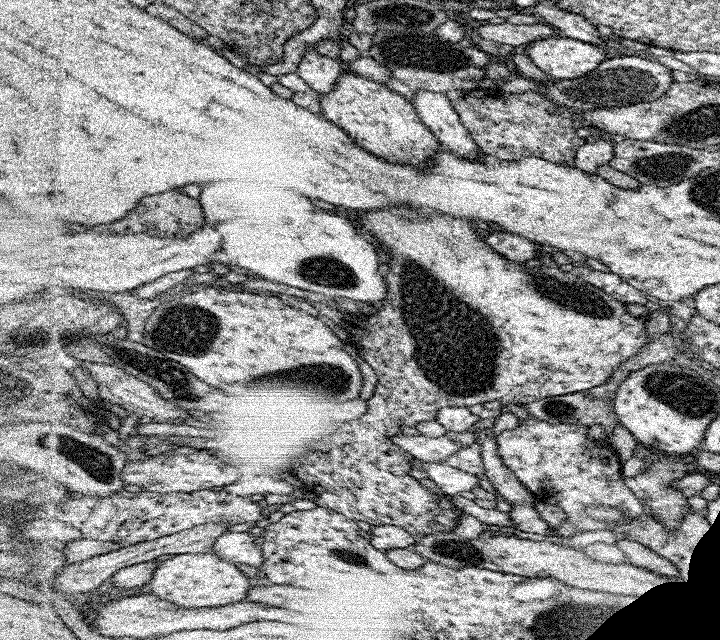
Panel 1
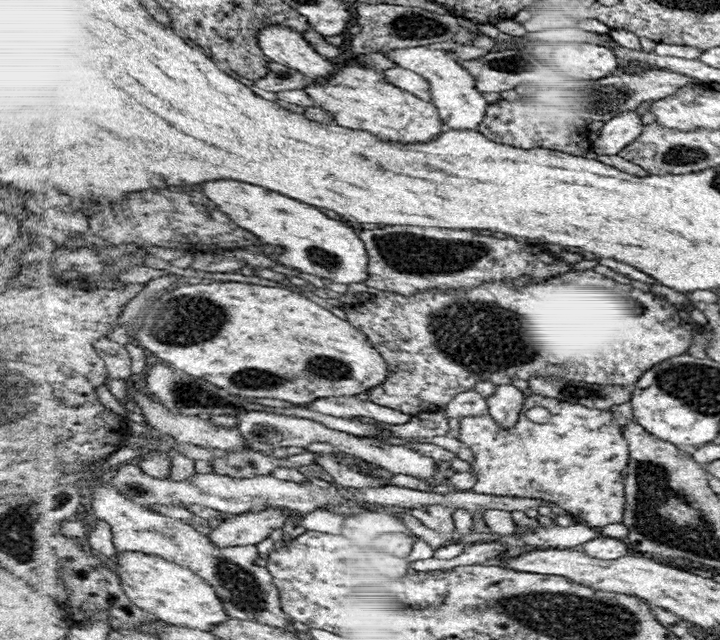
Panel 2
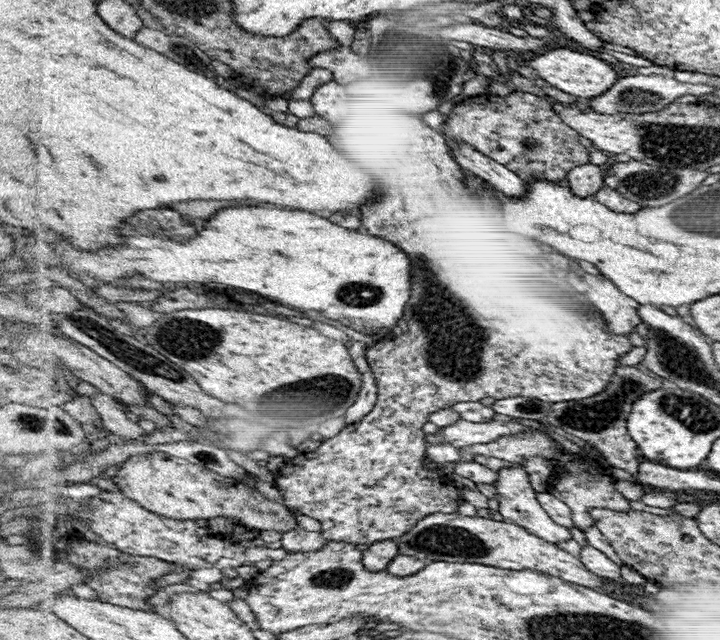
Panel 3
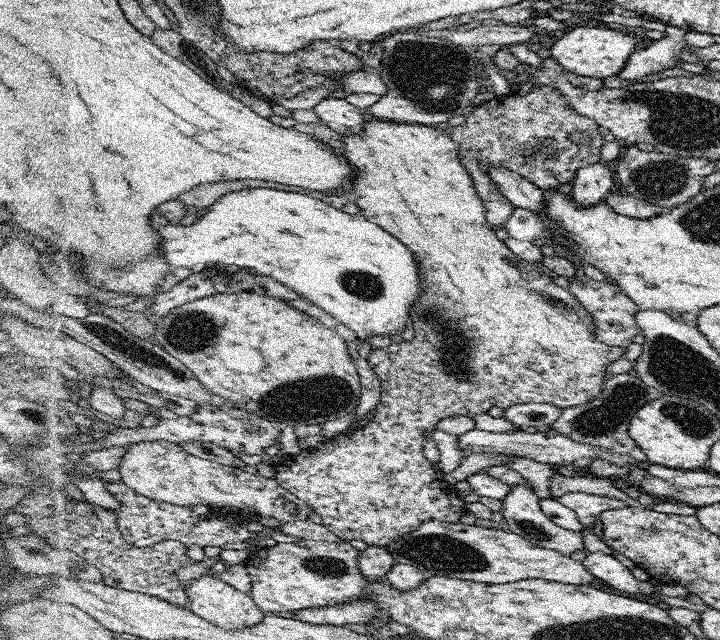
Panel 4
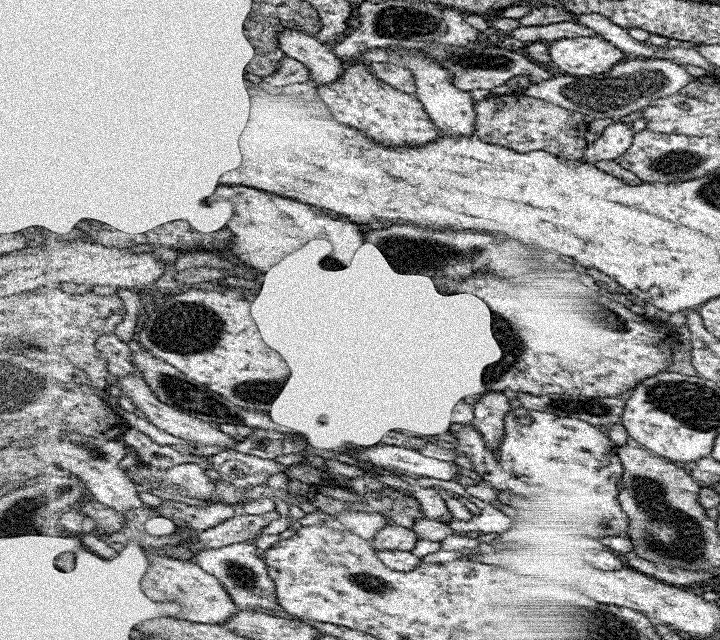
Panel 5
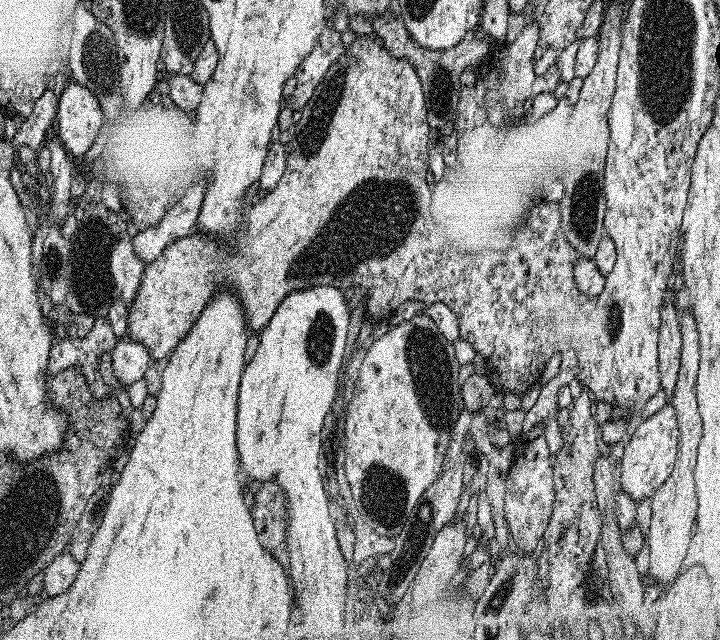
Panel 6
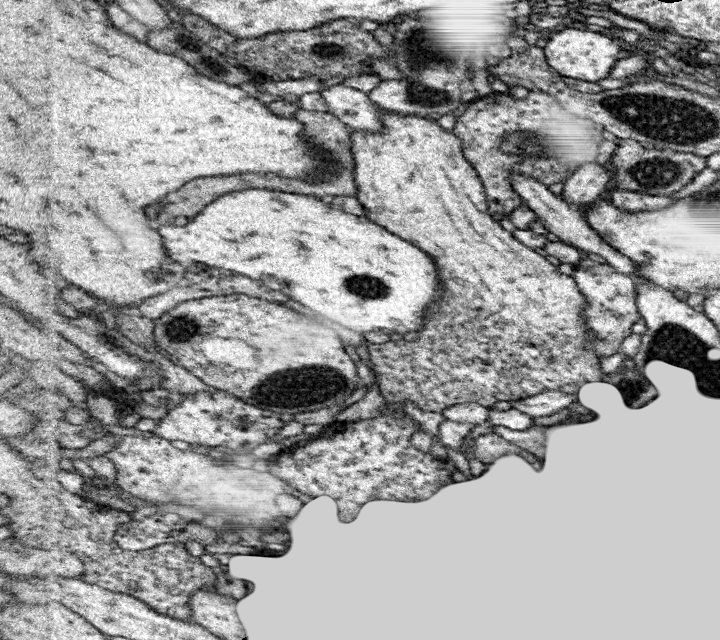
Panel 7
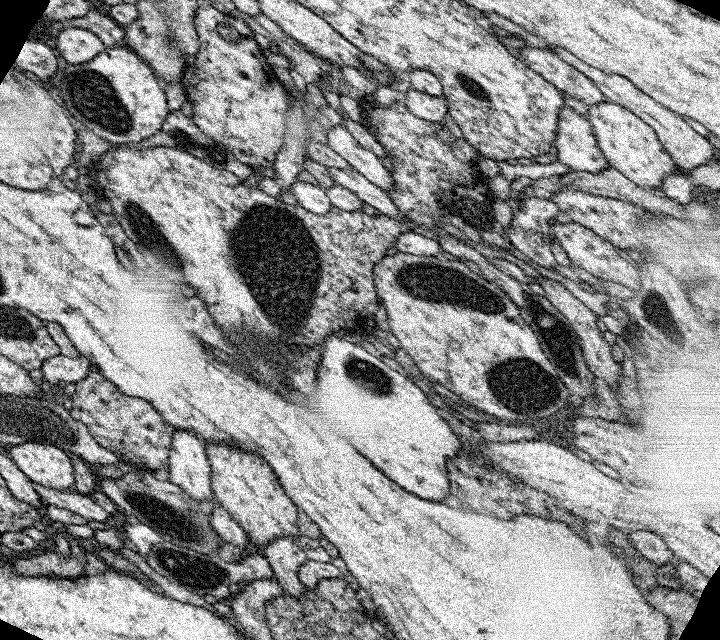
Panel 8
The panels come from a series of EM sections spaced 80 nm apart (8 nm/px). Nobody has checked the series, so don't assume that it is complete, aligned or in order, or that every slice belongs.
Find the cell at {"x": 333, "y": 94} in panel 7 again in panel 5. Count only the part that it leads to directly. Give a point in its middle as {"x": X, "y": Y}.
{"x": 324, "y": 67}

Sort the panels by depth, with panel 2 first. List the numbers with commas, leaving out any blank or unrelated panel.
2, 5, 8, 1, 6, 3, 4, 7

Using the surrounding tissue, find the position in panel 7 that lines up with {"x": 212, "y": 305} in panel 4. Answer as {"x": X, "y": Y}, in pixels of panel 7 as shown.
{"x": 202, "y": 306}

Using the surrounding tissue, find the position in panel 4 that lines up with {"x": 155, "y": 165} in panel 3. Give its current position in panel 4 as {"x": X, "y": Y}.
{"x": 169, "y": 159}

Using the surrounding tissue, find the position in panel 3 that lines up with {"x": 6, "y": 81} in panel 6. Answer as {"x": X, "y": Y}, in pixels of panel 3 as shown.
{"x": 625, "y": 11}

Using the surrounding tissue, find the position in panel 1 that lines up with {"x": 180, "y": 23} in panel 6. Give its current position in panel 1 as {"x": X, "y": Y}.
{"x": 661, "y": 162}

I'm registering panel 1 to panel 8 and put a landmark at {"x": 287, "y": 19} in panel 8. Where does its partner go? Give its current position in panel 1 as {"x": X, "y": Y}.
{"x": 554, "y": 557}

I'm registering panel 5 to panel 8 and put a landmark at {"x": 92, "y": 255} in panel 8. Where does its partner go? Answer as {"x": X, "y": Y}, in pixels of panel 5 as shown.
{"x": 630, "y": 265}

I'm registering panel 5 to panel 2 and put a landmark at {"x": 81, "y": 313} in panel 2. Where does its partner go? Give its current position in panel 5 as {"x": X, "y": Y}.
{"x": 87, "y": 313}

